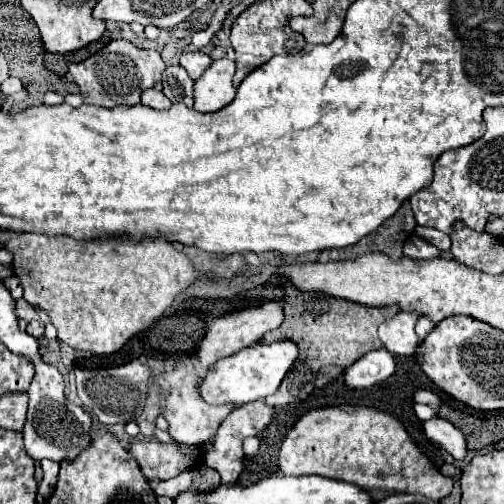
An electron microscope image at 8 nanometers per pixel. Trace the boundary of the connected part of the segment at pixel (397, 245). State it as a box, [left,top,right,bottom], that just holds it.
[317,201,415,263]

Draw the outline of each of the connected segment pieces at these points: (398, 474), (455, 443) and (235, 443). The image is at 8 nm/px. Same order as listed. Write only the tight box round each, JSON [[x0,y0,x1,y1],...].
[[279,405,453,499],[423,417,467,461],[203,401,273,483]]

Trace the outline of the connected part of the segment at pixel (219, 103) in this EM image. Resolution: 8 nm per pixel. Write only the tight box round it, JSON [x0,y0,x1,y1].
[195,59,235,113]

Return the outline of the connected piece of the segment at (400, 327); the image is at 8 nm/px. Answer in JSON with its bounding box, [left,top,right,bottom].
[379,311,421,355]

